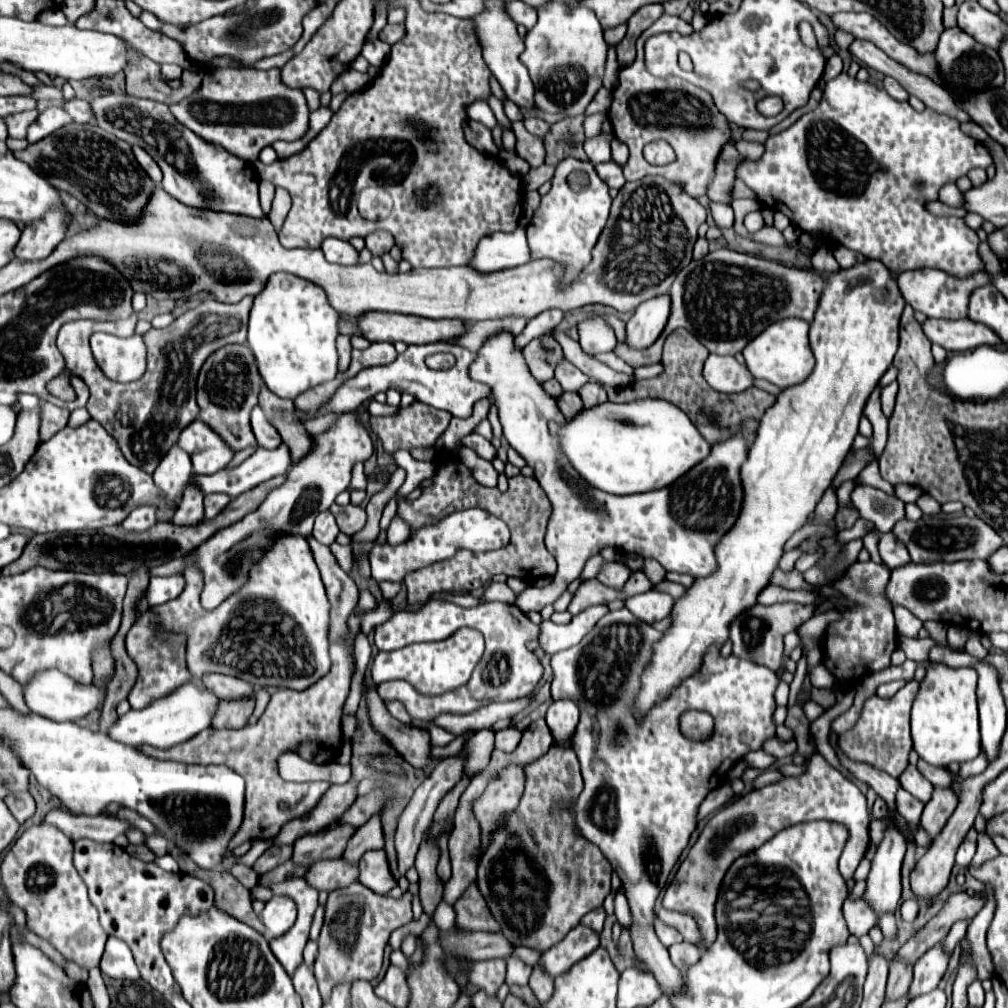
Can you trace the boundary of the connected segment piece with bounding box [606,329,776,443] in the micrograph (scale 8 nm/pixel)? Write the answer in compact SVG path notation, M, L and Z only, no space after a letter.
M676 329L666 337L666 343L664 343L662 363L664 363L666 371L662 375L654 377L654 379L634 381L624 389L606 387L608 401L630 403L630 401L636 401L636 399L646 399L646 397L666 399L672 405L680 407L692 419L694 427L700 431L700 435L708 443L716 443L716 439L728 439L728 435L732 435L736 431L736 427L740 425L740 421L746 415L760 419L764 415L764 411L776 401L776 397L758 389L758 387L750 387L742 393L720 393L720 391L712 389L706 383L706 379L702 377L702 365L704 365L706 357L708 357L708 349L690 331Z

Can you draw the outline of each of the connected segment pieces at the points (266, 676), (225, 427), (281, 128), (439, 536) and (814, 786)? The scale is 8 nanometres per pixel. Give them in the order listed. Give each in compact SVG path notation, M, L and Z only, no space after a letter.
M288 535L288 539L278 539L272 551L264 555L256 567L252 567L252 575L248 583L236 593L230 595L220 607L208 611L200 605L200 593L204 585L202 573L194 567L188 567L184 573L186 587L174 601L168 601L156 611L164 619L166 631L184 631L188 633L188 647L186 647L186 663L196 675L196 683L202 679L204 673L216 671L224 675L236 675L246 679L254 687L288 687L294 691L304 691L306 687L314 685L320 677L330 671L330 601L320 579L318 567L314 563L312 549L306 539L298 535Z
M248 345L222 347L214 355L210 355L210 359L204 363L200 371L196 393L200 419L208 423L214 431L218 431L234 451L240 451L248 445L256 445L256 439L250 429L250 411L258 405L260 383L262 379Z
M212 69L202 87L170 107L172 115L208 143L220 145L232 155L254 163L258 153L274 141L296 141L308 129L308 105L302 91L290 91L280 83L280 69Z
M466 509L454 511L444 519L428 523L412 533L406 543L390 545L390 543L374 543L370 549L370 563L372 563L372 577L376 581L402 581L406 573L418 571L422 567L434 565L438 561L446 561L454 557L460 549L468 549L474 553L486 553L504 547L510 541L510 531L506 523L484 509Z
M814 753L808 759L806 771L802 775L784 777L758 791L750 791L744 797L730 801L706 823L698 841L690 847L686 859L682 861L674 881L666 889L662 907L668 911L692 915L700 923L700 929L704 931L706 945L710 945L716 939L716 919L714 919L716 897L720 891L720 883L732 861L744 853L758 849L780 829L786 829L782 827L782 823L796 825L812 819L832 819L848 827L850 839L840 857L840 873L848 881L854 875L868 847L866 797L852 781L848 781L840 771L836 771L820 753Z

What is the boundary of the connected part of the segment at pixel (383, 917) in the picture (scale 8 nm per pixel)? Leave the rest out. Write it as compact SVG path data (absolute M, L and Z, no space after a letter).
M354 883L348 889L336 889L328 895L324 925L318 937L318 955L314 963L314 975L318 979L322 999L328 999L328 991L332 991L340 979L354 981L362 977L370 981L380 973L382 955L390 933L412 921L410 899L410 893L404 893L402 899L378 895L360 883Z

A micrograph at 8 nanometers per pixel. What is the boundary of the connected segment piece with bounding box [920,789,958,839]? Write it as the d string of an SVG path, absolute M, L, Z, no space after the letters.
M952 789L948 791L936 791L932 793L932 799L926 803L920 825L922 829L936 839L936 835L940 835L940 831L944 829L944 823L948 821L948 817L954 813L958 805L958 797L952 793Z

